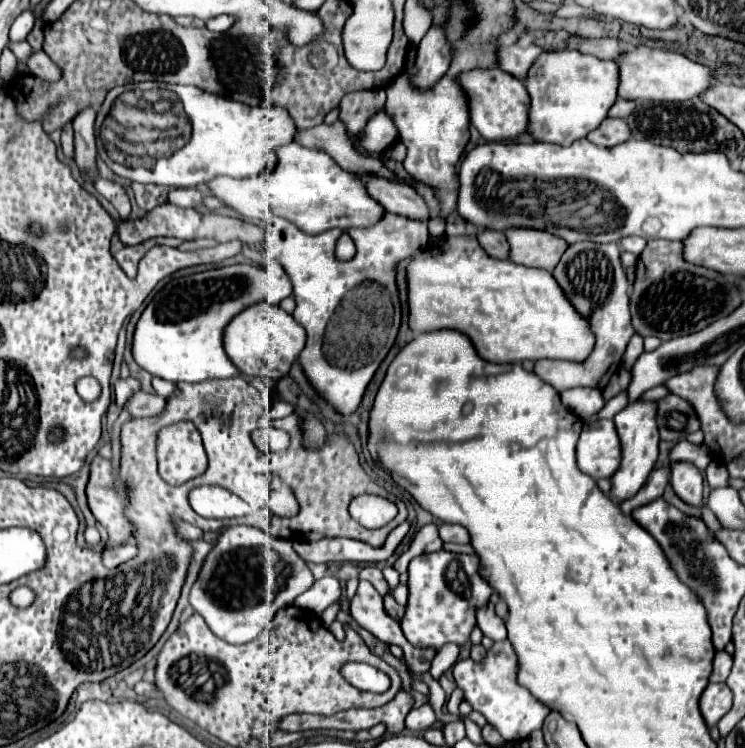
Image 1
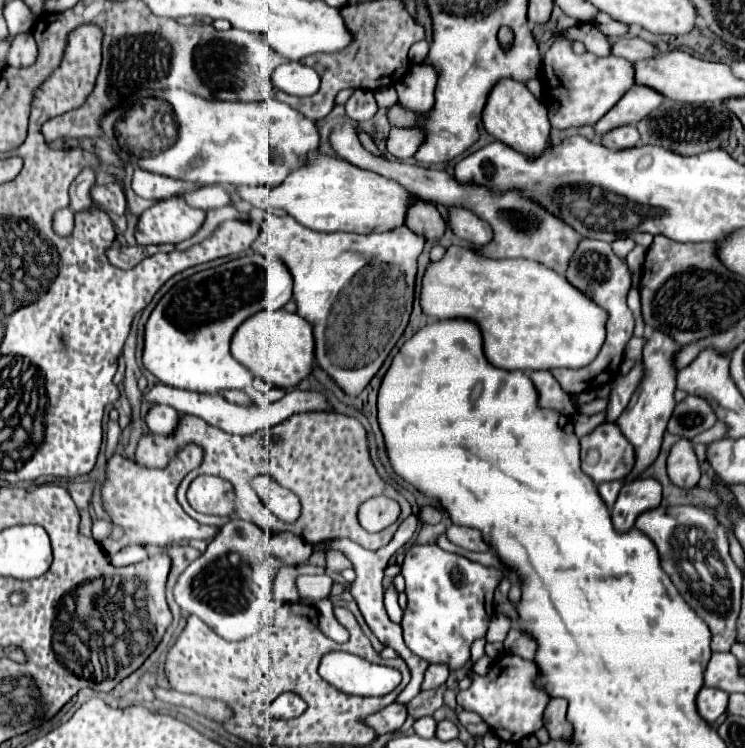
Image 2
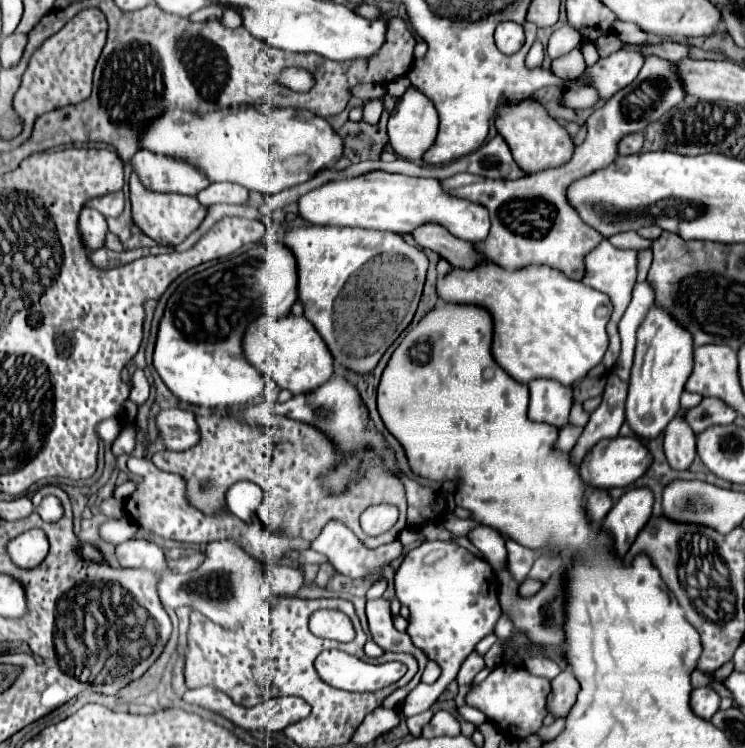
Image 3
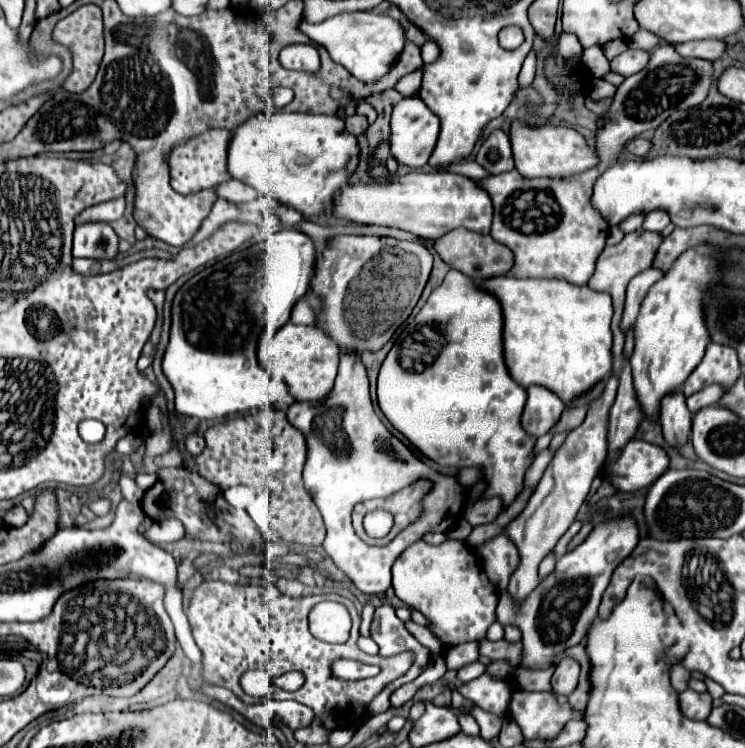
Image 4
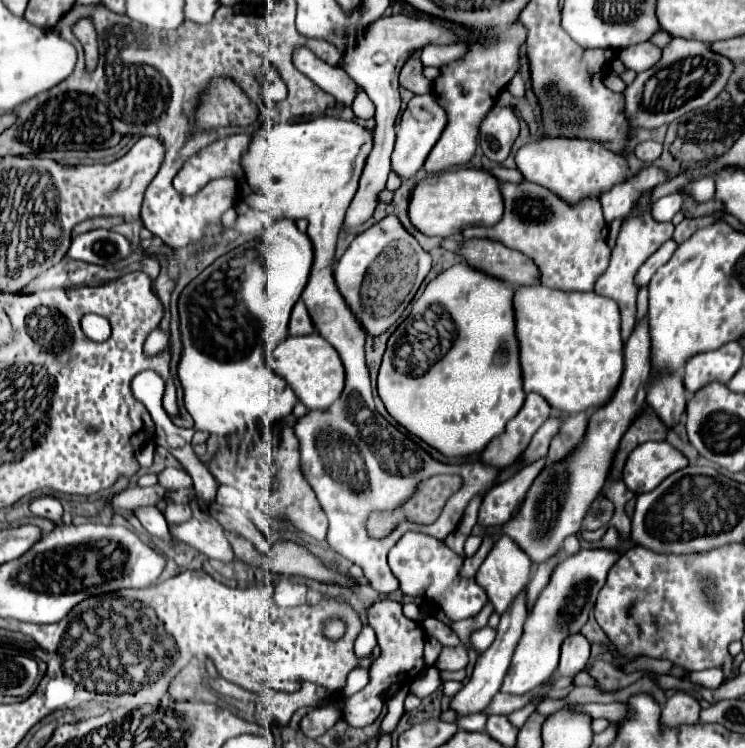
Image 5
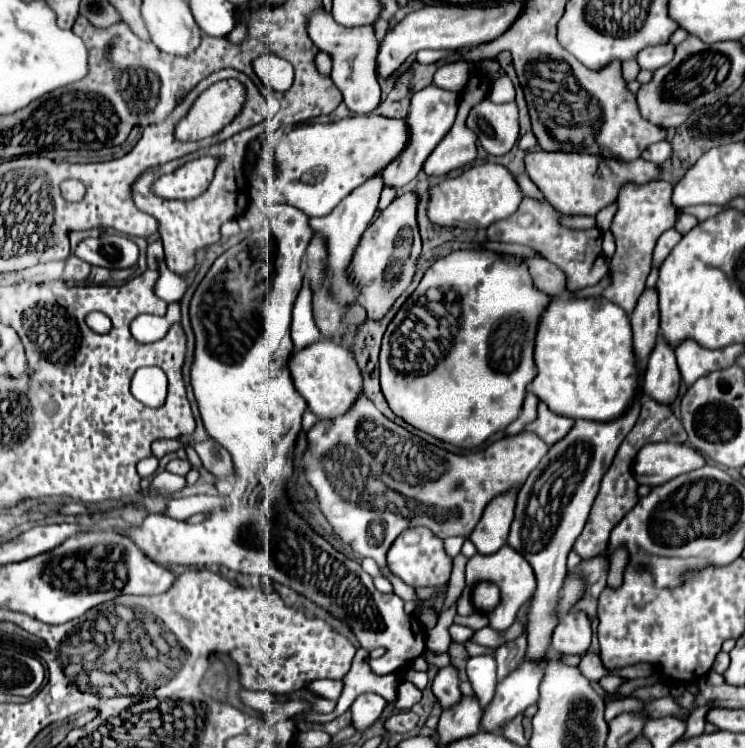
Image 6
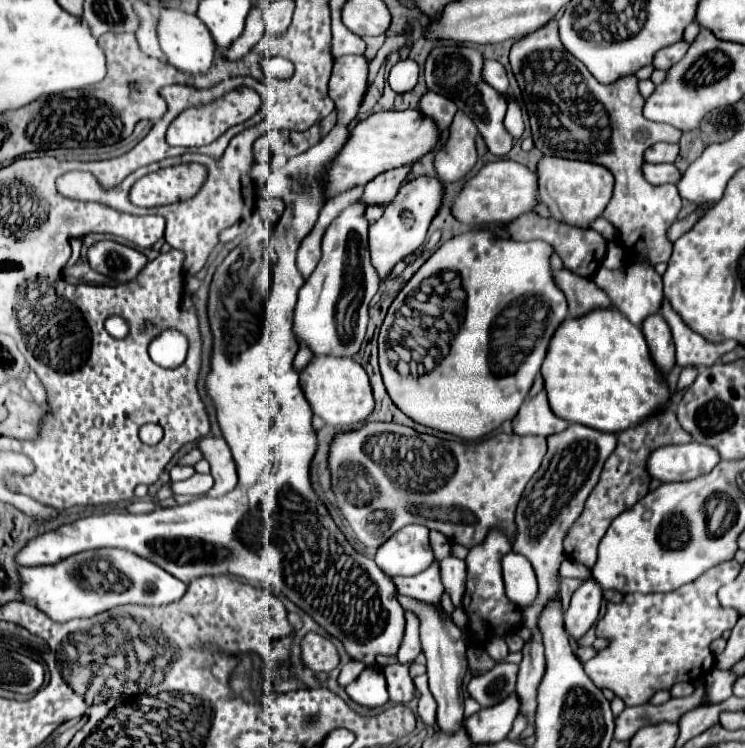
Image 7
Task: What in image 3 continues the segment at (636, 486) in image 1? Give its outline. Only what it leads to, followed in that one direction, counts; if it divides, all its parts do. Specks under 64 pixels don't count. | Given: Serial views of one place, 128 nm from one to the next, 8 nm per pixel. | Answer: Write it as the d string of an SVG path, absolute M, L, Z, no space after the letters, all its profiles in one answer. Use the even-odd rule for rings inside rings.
M652 306L652 312L644 318L638 332L636 356L630 374L630 390L626 400L626 422L630 430L646 440L664 432L668 422L680 412L680 394L694 366L694 344L688 332L680 324L672 324L660 308Z

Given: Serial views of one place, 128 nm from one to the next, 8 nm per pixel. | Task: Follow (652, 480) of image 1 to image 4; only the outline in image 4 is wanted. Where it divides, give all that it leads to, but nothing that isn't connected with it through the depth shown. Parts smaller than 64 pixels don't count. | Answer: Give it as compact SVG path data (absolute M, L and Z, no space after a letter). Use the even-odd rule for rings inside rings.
M622 514L618 518L610 518L598 524L580 546L558 558L554 572L546 576L526 600L516 602L508 592L500 594L496 616L500 624L520 628L524 644L522 666L548 668L552 666L556 654L580 644L588 632L588 624L592 624L598 614L600 598L614 568L636 548L640 540L638 534L638 524L632 516Z

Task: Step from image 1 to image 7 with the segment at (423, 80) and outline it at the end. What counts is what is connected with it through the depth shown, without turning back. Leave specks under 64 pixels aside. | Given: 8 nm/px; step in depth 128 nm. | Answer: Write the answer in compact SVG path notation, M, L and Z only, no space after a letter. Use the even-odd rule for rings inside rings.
M428 90L422 98L420 98L420 104L418 104L418 110L422 112L422 116L430 118L438 132L442 134L450 124L452 124L452 116L456 114L456 106L452 100L448 100L446 96L440 96L432 90ZM406 164L406 166L378 174L374 180L370 180L364 186L362 200L366 204L390 204L398 188L404 184L406 176L410 174L410 170L412 170L412 164Z

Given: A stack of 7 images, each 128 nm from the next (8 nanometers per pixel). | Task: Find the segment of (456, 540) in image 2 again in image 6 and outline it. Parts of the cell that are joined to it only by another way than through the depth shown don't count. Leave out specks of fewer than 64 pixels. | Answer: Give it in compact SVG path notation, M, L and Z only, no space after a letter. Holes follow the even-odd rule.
M504 544L498 552L494 554L488 554L488 556L482 556L482 554L476 554L474 558L468 560L466 564L466 584L468 586L476 586L478 582L492 582L498 586L500 590L500 602L498 606L488 612L488 620L490 620L490 626L496 628L496 630L506 630L514 624L516 620L516 612L518 608L530 600L530 596L534 594L536 590L536 578L532 576L532 566L524 560L524 556L520 556L514 548L510 548L508 544Z

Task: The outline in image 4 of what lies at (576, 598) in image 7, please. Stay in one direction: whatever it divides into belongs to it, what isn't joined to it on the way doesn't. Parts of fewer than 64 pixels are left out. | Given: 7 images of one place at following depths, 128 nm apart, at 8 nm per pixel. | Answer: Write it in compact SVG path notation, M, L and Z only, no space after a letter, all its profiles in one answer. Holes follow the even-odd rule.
M564 658L552 676L552 692L556 696L570 696L578 686L580 666L572 658Z

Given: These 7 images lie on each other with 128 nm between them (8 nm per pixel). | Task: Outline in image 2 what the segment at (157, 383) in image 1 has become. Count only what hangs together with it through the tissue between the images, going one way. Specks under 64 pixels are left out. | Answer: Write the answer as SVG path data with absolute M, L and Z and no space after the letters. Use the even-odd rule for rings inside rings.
M156 384L152 386L152 390L141 396L143 402L158 402L158 404L168 404L172 408L176 408L182 414L194 414L202 420L206 420L210 426L216 426L224 432L230 434L252 434L256 430L264 430L264 428L272 428L278 422L286 420L292 414L300 414L300 412L312 412L312 410L328 410L330 406L326 404L324 396L318 392L302 392L302 390L292 390L288 392L282 400L278 402L266 402L262 406L252 404L252 406L238 406L232 404L228 400L224 400L222 396L216 394L200 394L200 392L190 392L190 390L180 390L174 386L166 386L166 384Z

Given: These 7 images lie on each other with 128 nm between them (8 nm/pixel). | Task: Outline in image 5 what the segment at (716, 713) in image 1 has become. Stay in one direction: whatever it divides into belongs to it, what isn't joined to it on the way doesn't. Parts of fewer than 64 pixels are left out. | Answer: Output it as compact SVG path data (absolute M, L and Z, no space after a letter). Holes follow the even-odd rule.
M680 692L668 698L664 712L662 712L662 720L666 724L696 724L700 710L702 708L698 700L694 700L690 694Z

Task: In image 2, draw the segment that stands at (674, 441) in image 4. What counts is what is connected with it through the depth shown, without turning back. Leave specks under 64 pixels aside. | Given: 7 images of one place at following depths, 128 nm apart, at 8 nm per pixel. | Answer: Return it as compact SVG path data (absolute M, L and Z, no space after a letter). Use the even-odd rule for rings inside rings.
M680 440L674 444L670 456L668 456L668 476L672 484L680 488L694 488L700 480L700 464L694 454L690 440Z

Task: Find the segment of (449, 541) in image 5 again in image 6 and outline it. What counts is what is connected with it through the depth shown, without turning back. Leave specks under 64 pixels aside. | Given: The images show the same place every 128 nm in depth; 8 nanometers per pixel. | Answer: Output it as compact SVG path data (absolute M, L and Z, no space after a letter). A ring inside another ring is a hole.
M461 553L455 557L453 560L453 569L451 573L450 580L448 582L448 590L447 596L444 606L437 611L437 615L441 615L444 611L446 611L457 599L460 597L465 583L465 566L468 559L463 556Z

